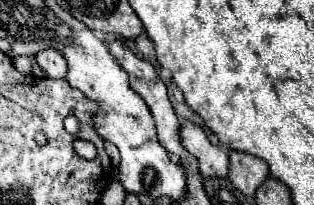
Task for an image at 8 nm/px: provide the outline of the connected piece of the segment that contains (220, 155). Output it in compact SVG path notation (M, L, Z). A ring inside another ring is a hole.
M192 122L182 124L182 144L186 144L186 150L198 158L202 176L228 178L230 168L228 154L222 152L218 146L214 146L198 124Z

